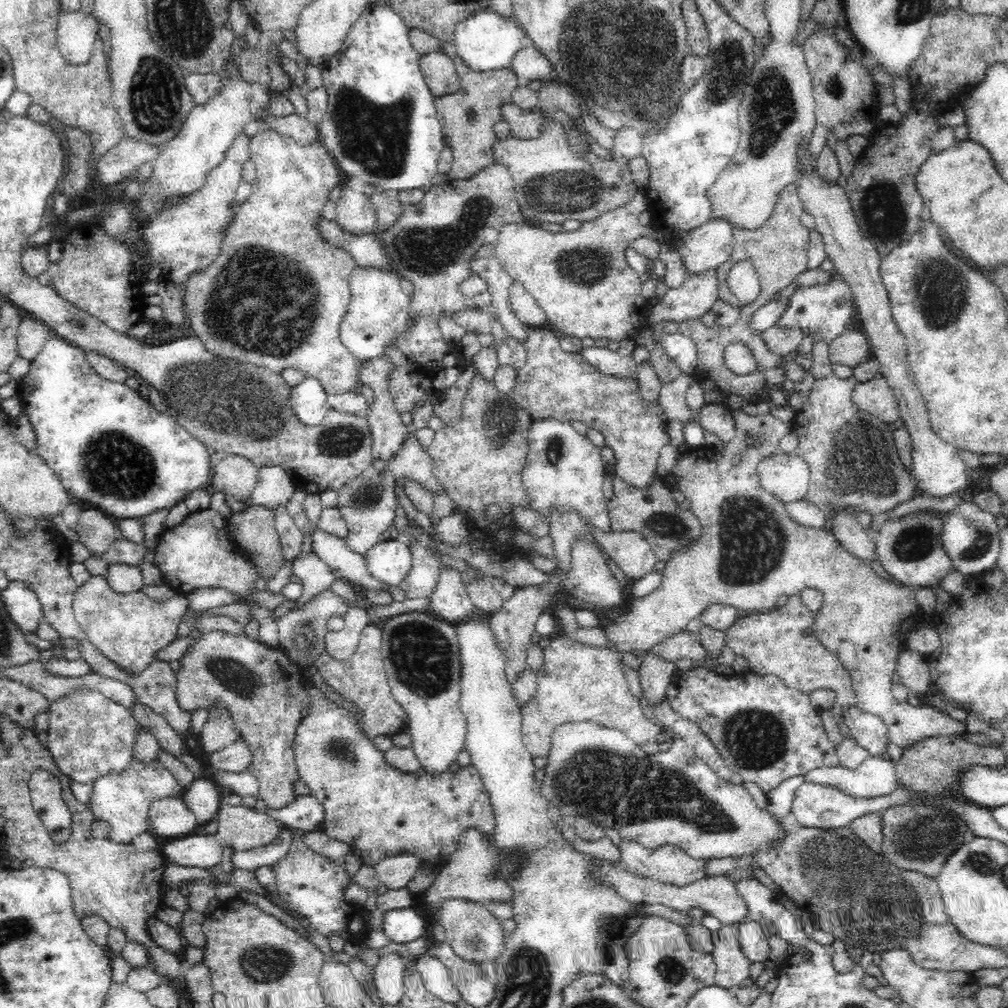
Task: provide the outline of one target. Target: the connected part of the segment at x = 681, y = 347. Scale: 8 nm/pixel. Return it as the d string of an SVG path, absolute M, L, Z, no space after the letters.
M660 334L660 344L664 346L666 354L674 358L684 374L696 374L698 366L698 348L692 338L686 334Z

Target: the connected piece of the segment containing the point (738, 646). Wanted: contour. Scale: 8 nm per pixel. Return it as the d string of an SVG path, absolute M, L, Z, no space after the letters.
M790 596L788 604L784 608L774 608L768 614L742 614L736 620L736 624L726 630L726 634L728 634L728 648L736 656L742 656L748 662L748 668L752 668L758 676L778 676L788 690L796 690L796 692L806 694L806 696L810 696L816 690L834 690L836 692L836 702L834 702L834 706L830 710L834 712L836 720L840 722L842 720L842 708L856 706L858 704L858 696L856 696L856 690L852 686L850 672L840 664L838 656L832 650L828 650L816 638L814 618L816 618L816 614L806 608L806 604L802 602L800 596Z

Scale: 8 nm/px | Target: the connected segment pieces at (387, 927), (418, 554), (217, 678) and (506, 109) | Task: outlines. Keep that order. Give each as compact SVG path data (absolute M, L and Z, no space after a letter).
M386 910L382 914L382 928L386 936L396 944L408 944L412 940L418 940L426 936L428 924L416 910Z
M414 532L412 534L412 570L410 574L404 578L404 582L400 584L400 588L408 594L408 598L430 598L438 578L440 578L440 560L436 556L430 556L426 552L428 546L428 534L426 532Z
M206 632L198 634L198 638L188 646L188 650L178 658L176 676L176 700L184 712L194 712L198 708L210 710L216 706L224 706L236 722L240 736L252 746L254 766L250 770L252 776L258 778L260 798L264 800L260 808L282 810L296 800L292 790L292 782L298 780L298 766L294 760L294 732L306 712L310 712L310 698L302 690L302 670L298 664L290 662L284 650L274 646L262 646L262 642L252 642L244 634L230 636L226 632Z
M514 102L502 104L502 118L510 124L512 136L520 140L534 140L544 130L542 116L534 114L534 110L522 110Z

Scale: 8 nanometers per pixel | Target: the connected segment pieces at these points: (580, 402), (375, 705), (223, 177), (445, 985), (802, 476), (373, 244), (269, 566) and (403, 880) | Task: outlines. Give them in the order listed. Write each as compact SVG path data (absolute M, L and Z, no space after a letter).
M528 326L526 340L516 340L516 342L520 342L526 348L528 358L526 358L526 364L518 370L518 384L516 384L514 392L510 394L510 400L520 410L524 410L532 422L558 420L558 422L566 422L568 426L572 426L574 422L580 422L590 432L598 432L616 456L614 474L638 490L646 490L650 484L654 484L656 478L660 478L658 476L658 458L660 458L662 448L670 446L670 442L672 442L666 432L666 426L670 420L664 414L664 410L660 408L660 400L654 400L654 402L644 400L638 378L632 378L632 376L618 378L618 376L606 374L606 372L598 370L596 366L584 362L584 358L580 358L580 354L564 352L564 348L560 346L558 334L550 328Z
M372 622L362 632L364 634L360 638L360 646L348 660L334 660L324 650L322 656L316 660L316 668L324 676L328 686L332 686L336 692L340 692L346 700L352 700L362 710L364 716L360 718L358 726L362 728L362 732L366 736L370 736L374 740L376 736L386 734L388 738L392 738L394 734L398 734L406 728L408 714L406 714L404 706L392 694L392 686L390 686L388 672L386 672L384 658L382 658L382 628L380 628L380 624Z
M240 134L228 148L224 162L210 170L204 188L194 192L186 202L180 202L176 208L164 210L156 216L156 220L140 228L140 236L150 244L150 264L158 264L164 270L164 282L180 286L192 272L206 268L210 266L210 262L214 262L216 254L220 252L222 232L234 218L232 202L236 200L236 190L242 182L242 168L252 162L250 142L252 138L248 134Z
M422 956L416 960L416 972L422 978L426 992L440 998L446 1004L456 1004L460 1000L460 992L454 988L450 972L444 968L440 958Z
M774 454L758 464L760 484L772 498L782 504L796 504L808 500L810 490L810 468L796 454Z
M320 218L316 222L316 232L330 244L346 250L358 266L364 268L380 268L380 270L392 270L390 258L384 250L384 244L380 242L378 234L362 234L362 236L350 236L346 234L338 222L330 222Z
M260 506L246 508L228 518L232 540L258 566L260 576L268 582L286 562L278 540L280 536L276 534L274 518L274 512Z
M400 854L400 856L390 856L382 860L376 866L376 874L384 888L400 890L400 888L408 888L408 884L416 878L416 872L420 868L422 868L422 862L418 862L416 856Z

